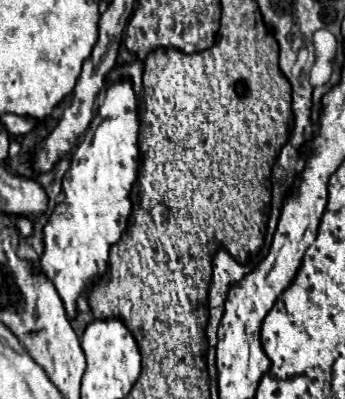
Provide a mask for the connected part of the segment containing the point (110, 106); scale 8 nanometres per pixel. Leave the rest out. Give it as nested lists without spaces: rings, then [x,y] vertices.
[[[132,81],[110,83],[82,143],[72,151],[70,169],[62,179],[64,201],[54,207],[44,225],[42,275],[54,283],[68,319],[76,317],[76,301],[88,291],[92,279],[106,271],[108,251],[128,225],[132,211],[130,191],[138,175],[138,127],[138,101]]]

